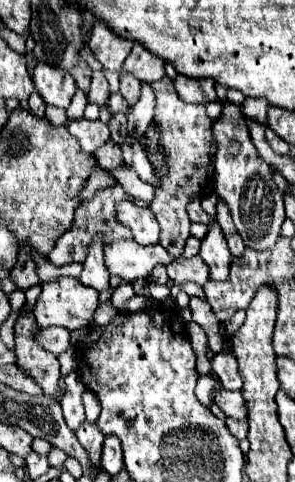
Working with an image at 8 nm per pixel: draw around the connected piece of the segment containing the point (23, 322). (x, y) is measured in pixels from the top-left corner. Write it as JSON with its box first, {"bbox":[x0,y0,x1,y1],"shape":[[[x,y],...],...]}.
{"bbox":[16,315,60,403],"shape":[[[22,315],[16,321],[16,363],[26,373],[26,377],[34,379],[44,395],[58,403],[60,391],[60,363],[58,359],[44,351],[34,339],[32,333],[36,329],[36,321],[32,315]]]}

